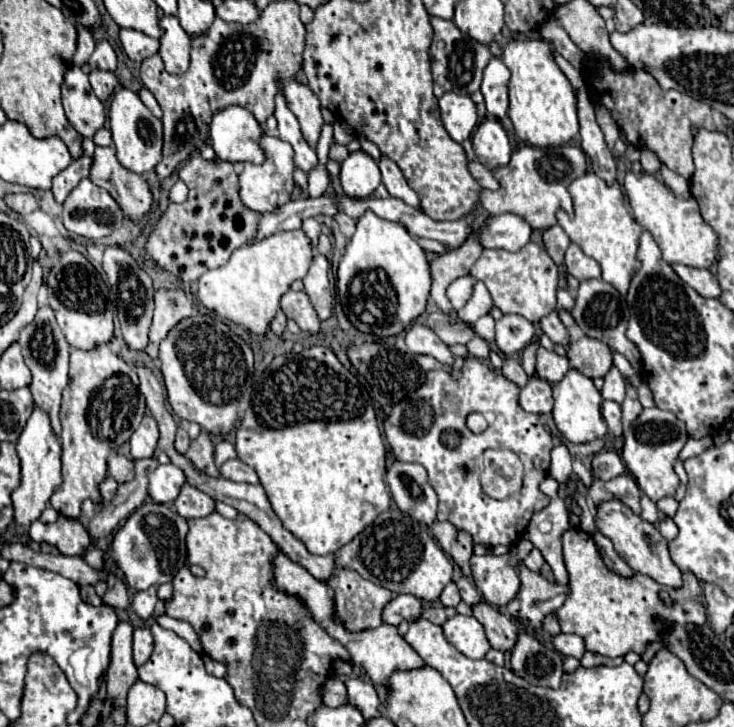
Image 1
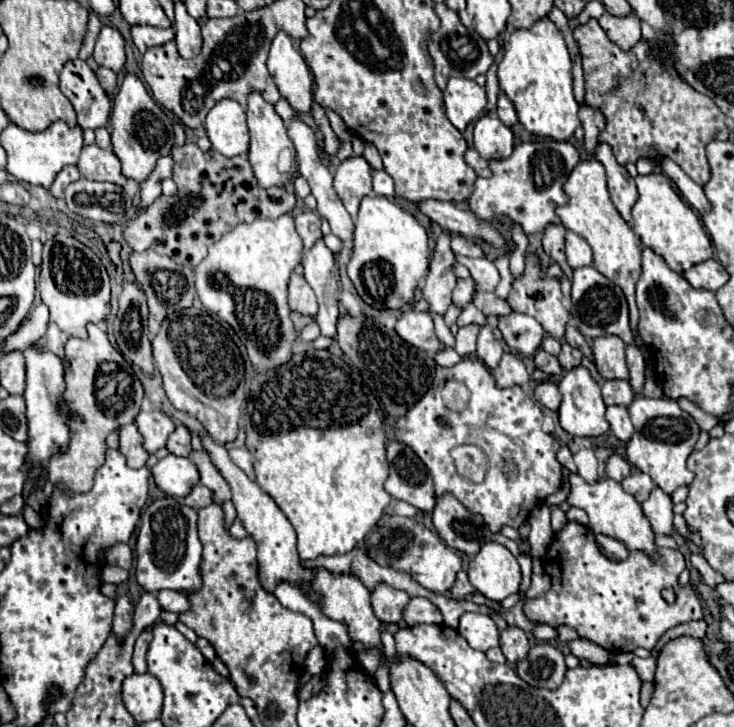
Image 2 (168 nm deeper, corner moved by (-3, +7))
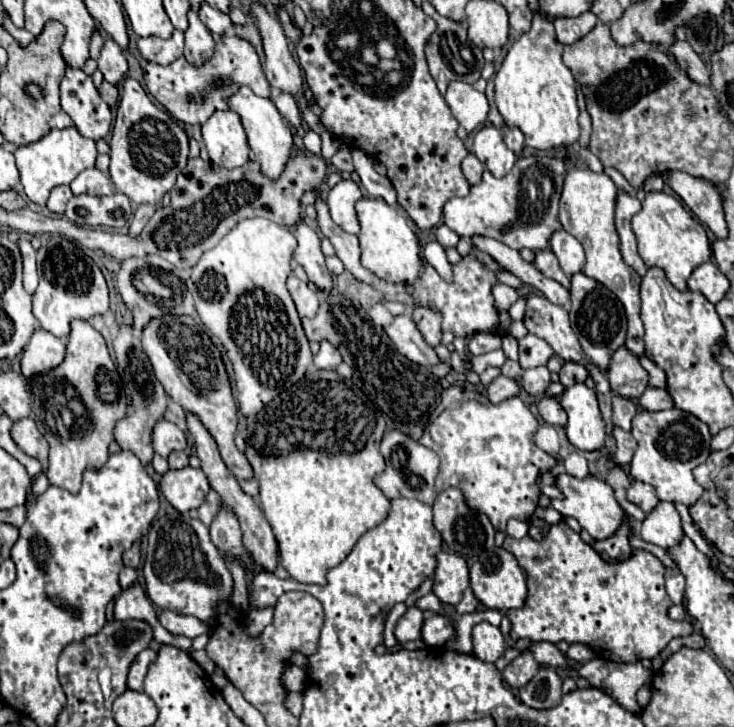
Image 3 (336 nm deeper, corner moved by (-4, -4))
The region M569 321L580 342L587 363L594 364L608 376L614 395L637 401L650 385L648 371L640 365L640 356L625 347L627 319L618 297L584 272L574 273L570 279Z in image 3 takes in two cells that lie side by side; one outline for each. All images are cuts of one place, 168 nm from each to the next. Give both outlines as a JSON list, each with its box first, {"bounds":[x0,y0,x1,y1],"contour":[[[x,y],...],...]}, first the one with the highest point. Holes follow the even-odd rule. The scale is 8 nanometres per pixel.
[{"bounds":[569,272,627,373],"contour":[[[584,272],[574,273],[570,279],[569,321],[580,342],[587,363],[594,364],[601,372],[607,373],[610,359],[615,351],[625,346],[627,319],[618,297]]]},{"bounds":[606,347,650,401],"contour":[[[620,347],[610,359],[606,373],[614,395],[637,401],[650,385],[648,371],[640,365],[640,356],[628,347]]]}]

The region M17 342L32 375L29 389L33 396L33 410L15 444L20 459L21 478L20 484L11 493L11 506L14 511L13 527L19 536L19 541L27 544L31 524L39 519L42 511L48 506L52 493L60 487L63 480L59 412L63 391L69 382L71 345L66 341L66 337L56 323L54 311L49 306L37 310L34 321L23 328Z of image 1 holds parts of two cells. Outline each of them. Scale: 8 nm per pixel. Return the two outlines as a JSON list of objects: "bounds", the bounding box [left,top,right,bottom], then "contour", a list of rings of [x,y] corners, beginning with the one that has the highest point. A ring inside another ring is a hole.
[{"bounds":[19,306,71,435],"contour":[[[49,306],[37,310],[34,321],[27,324],[20,332],[19,340],[24,362],[30,369],[32,379],[29,386],[33,396],[33,404],[40,407],[50,415],[51,424],[56,435],[61,435],[61,422],[59,412],[65,387],[69,382],[69,354],[71,345],[66,341]]]},{"bounds":[11,404,63,544],"contour":[[[33,404],[30,418],[15,444],[20,459],[21,478],[18,487],[11,493],[11,506],[14,511],[14,529],[21,543],[27,544],[29,530],[33,521],[37,521],[50,502],[52,493],[60,487],[63,477],[61,473],[62,444],[51,424],[50,415]]]}]

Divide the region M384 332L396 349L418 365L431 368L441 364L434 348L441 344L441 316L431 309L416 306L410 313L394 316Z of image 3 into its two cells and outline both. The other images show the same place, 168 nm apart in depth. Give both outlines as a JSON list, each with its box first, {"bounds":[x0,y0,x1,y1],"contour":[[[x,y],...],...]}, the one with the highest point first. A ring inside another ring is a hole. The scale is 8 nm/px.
[{"bounds":[410,306,443,347],"contour":[[[416,306],[410,311],[410,316],[414,320],[415,327],[418,327],[418,330],[422,333],[427,346],[436,347],[436,345],[441,344],[443,331],[439,313],[425,307]]]},{"bounds":[383,313,441,369],"contour":[[[410,313],[395,315],[394,321],[383,328],[390,342],[410,361],[431,369],[434,365],[441,364],[434,348],[427,346],[422,333],[415,327]]]}]

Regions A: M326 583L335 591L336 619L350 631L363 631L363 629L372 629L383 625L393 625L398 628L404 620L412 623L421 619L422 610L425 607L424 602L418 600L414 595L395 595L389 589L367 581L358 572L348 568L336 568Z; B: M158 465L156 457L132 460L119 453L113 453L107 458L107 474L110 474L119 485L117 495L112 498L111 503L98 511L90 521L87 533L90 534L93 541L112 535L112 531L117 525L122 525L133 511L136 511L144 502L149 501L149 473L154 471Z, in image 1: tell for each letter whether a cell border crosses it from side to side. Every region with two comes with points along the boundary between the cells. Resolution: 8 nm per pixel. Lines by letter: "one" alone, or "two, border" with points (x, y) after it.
A: two, border (395, 595), (383, 607), (381, 619), (384, 624)
B: two, border (135, 460), (133, 477), (119, 484)

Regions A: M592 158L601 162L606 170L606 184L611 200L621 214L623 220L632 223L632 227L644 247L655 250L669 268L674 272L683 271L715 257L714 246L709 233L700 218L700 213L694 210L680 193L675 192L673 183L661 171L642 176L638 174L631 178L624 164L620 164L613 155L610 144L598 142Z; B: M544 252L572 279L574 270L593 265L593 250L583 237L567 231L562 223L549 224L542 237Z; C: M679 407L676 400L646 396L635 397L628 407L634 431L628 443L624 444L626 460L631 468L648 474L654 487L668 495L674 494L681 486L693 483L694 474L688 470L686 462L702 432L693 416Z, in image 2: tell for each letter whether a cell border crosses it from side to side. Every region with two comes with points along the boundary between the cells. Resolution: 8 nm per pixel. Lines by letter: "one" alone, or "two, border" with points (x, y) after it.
A: two, border (634, 179), (637, 196), (631, 207), (632, 222)
B: two, border (567, 231), (564, 239), (564, 249), (566, 261), (573, 270)
C: one

